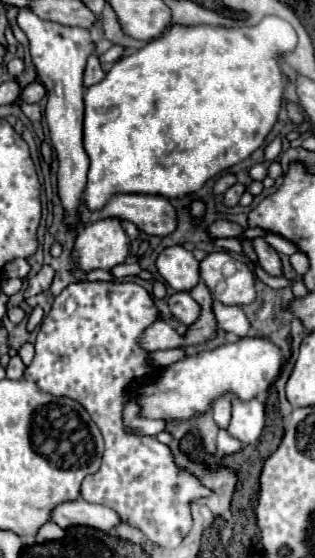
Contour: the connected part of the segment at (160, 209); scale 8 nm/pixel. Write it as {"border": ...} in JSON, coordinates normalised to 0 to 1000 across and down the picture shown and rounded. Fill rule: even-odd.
{"border":[[[368,348],[317,376],[317,391],[375,387],[425,398],[473,423],[533,423],[559,409],[559,380],[521,351],[489,348]]]}

